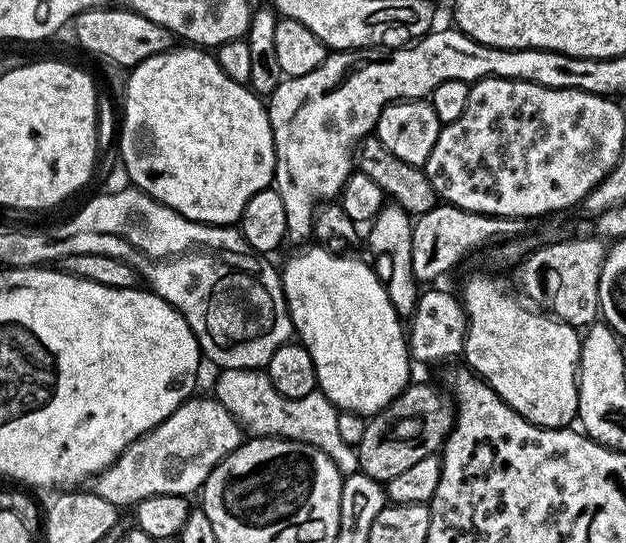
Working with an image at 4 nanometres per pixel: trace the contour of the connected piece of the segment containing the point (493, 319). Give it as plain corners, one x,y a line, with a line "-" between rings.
495,277
469,278
461,300
467,313
467,338
462,352
462,356
467,357
466,368
482,377
507,406
535,425
543,429
568,428
579,416
580,330
546,312
536,311
526,304
518,305

